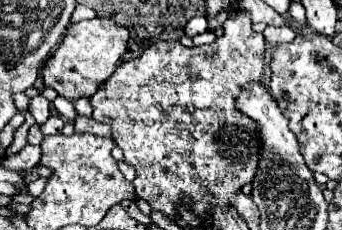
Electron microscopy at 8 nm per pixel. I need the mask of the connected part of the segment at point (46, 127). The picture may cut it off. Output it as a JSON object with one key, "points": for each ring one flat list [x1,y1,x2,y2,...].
{"points":[[52,115,44,125,40,125,40,129,42,129,44,135,56,135,56,133,62,131,62,127,64,127,64,119,56,117,56,115]]}

